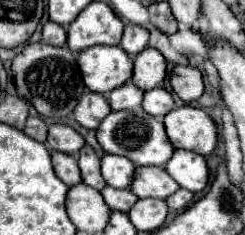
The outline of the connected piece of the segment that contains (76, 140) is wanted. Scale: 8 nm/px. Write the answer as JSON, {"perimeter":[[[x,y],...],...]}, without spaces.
{"perimeter":[[[53,123],[49,127],[49,139],[47,139],[49,149],[61,151],[61,153],[69,153],[69,155],[77,155],[79,149],[85,145],[85,139],[69,125],[61,125],[61,123]]]}

